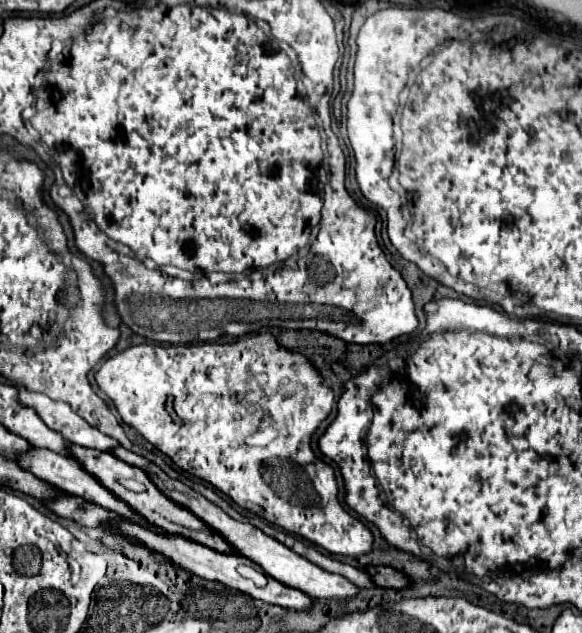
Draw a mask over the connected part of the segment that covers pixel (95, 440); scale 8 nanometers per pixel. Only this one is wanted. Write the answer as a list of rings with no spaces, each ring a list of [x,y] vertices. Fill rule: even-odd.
[[[20,388],[20,400],[22,400],[22,404],[30,404],[30,408],[34,408],[38,412],[38,416],[42,416],[42,420],[48,428],[54,428],[56,432],[66,436],[66,440],[70,440],[72,444],[78,444],[84,448],[94,448],[100,452],[114,452],[120,446],[118,440],[114,440],[114,438],[102,434],[100,430],[96,430],[94,426],[90,426],[66,402],[50,400],[50,398],[46,398],[46,394],[24,392],[24,388]]]

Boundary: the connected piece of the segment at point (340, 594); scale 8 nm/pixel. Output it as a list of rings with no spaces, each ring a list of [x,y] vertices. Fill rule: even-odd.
[[[120,448],[120,452],[114,452],[114,456],[118,456],[120,460],[124,460],[124,462],[128,462],[128,464],[132,464],[132,466],[142,468],[142,470],[152,478],[152,482],[154,482],[166,496],[170,496],[174,502],[178,502],[178,504],[190,508],[190,510],[192,510],[198,518],[202,518],[210,528],[214,528],[216,532],[220,532],[220,534],[236,548],[236,552],[240,552],[240,554],[246,556],[248,560],[256,562],[266,574],[270,574],[270,576],[276,578],[278,582],[288,584],[290,588],[298,588],[298,590],[306,592],[306,594],[312,596],[312,598],[338,598],[338,600],[346,600],[346,598],[356,598],[356,596],[360,594],[360,588],[358,588],[356,584],[352,584],[350,580],[346,580],[344,576],[322,570],[320,566],[316,566],[314,562],[302,558],[300,554],[294,554],[288,546],[284,546],[284,544],[280,544],[278,540],[270,538],[268,534],[264,534],[264,532],[258,530],[256,526],[244,524],[244,522],[236,522],[236,520],[230,518],[220,506],[216,506],[214,502],[210,502],[208,498],[204,498],[200,492],[192,490],[192,488],[186,486],[184,482],[170,478],[162,468],[158,468],[154,462],[146,460],[144,456],[138,456],[138,454],[134,454],[134,452],[126,450],[126,448]]]

